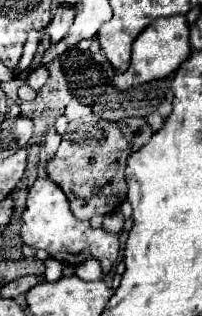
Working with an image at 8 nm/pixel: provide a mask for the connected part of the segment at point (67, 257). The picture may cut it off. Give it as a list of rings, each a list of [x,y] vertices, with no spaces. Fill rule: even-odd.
[[[37,178],[29,190],[27,208],[25,208],[23,220],[21,220],[21,238],[27,246],[43,248],[49,252],[51,258],[55,258],[67,266],[75,266],[89,258],[95,258],[101,262],[103,276],[109,274],[109,270],[113,268],[113,264],[119,256],[119,250],[121,250],[119,234],[107,232],[105,228],[91,228],[89,220],[77,220],[69,208],[67,196],[49,178]]]

